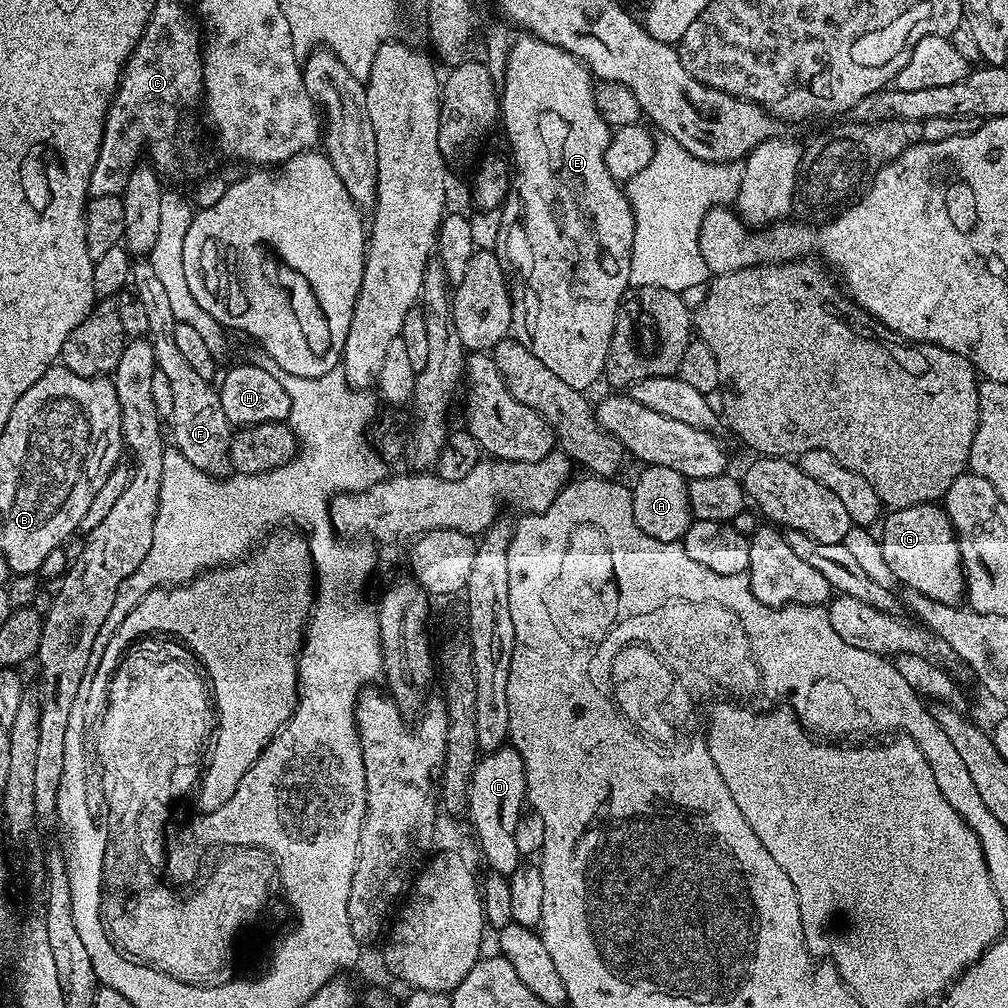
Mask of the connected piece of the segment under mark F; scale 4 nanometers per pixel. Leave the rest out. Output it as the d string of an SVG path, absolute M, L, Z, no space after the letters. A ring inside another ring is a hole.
M140 258L133 263L131 283L144 301L149 314L148 333L155 350L157 369L166 374L166 378L170 379L170 386L173 387L174 410L170 417L173 445L196 469L223 478L232 470L229 454L233 433L222 407L219 389L214 384L211 385L212 382L207 377L199 374L179 349L174 335L179 321L174 318L171 301L155 273L151 259Z

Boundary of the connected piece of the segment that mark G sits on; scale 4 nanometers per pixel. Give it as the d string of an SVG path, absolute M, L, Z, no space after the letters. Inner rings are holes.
M939 503L897 508L883 517L883 524L884 533L878 536L882 558L886 558L886 566L890 566L897 585L914 587L940 603L959 605L965 599L966 573L960 560L960 544Z

